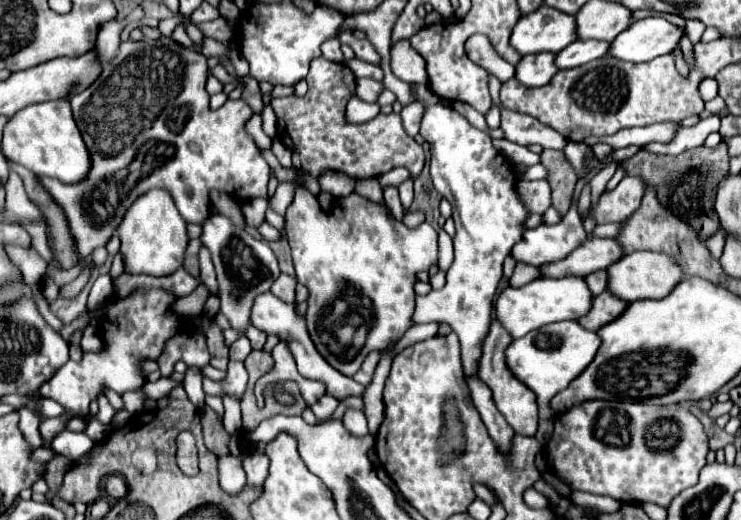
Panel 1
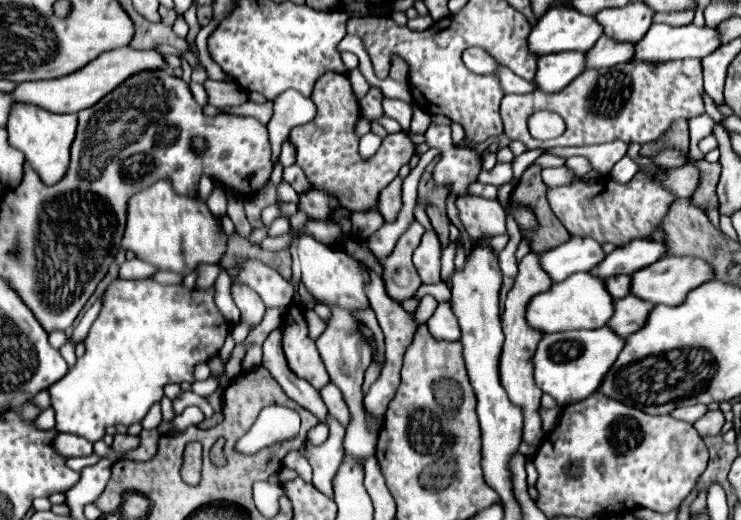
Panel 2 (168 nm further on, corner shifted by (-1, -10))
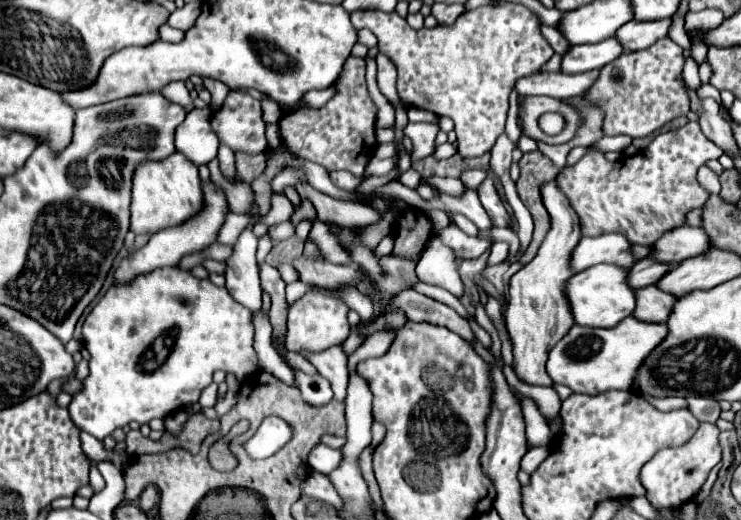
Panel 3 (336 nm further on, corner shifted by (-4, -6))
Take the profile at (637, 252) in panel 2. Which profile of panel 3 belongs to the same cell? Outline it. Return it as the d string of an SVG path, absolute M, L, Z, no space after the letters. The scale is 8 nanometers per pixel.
M679 226L669 232L665 232L657 242L655 242L655 252L651 258L663 264L679 264L685 258L697 256L701 252L707 252L709 240L703 232L703 228L689 228L689 226Z

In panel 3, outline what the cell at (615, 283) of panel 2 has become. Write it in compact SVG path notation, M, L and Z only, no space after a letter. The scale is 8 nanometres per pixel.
M637 260L627 274L627 282L633 288L643 288L643 286L651 286L655 284L655 280L659 280L665 272L669 270L669 266L657 262L657 260Z

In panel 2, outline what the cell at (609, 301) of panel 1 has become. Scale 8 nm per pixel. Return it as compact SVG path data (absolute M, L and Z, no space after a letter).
M628 294L626 298L622 300L616 300L616 310L614 310L614 316L610 318L608 326L622 338L628 338L630 334L638 332L646 320L648 320L648 314L650 310L654 308L654 304L646 302L646 300L640 300L632 294Z

